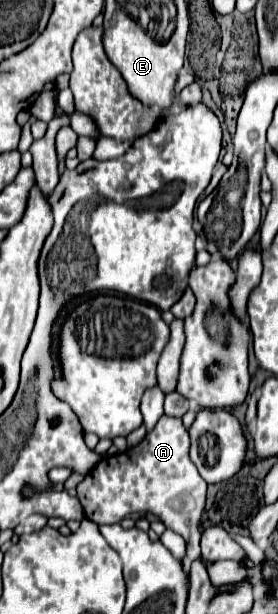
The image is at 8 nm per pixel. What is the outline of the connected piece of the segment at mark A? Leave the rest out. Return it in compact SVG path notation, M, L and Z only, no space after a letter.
M163 415L139 445L103 457L77 485L77 499L85 509L85 517L93 523L105 525L121 523L121 519L131 513L153 513L185 539L189 561L199 559L201 563L211 565L201 557L199 530L205 510L207 483L201 479L197 467L187 459L187 445L189 435L181 419Z

